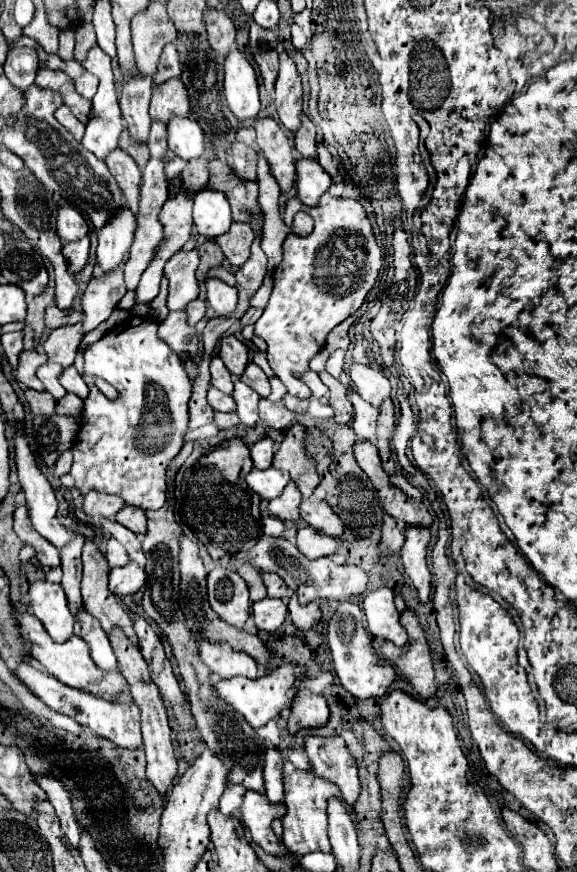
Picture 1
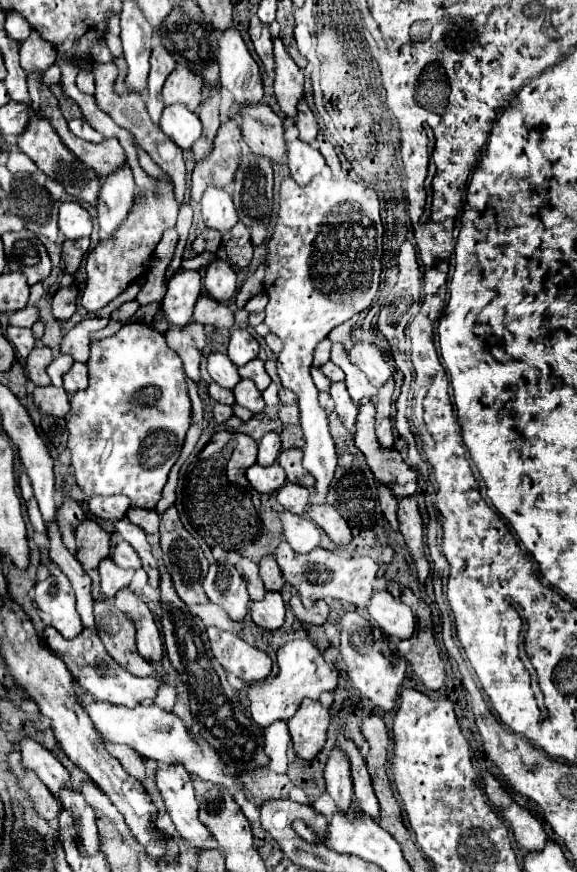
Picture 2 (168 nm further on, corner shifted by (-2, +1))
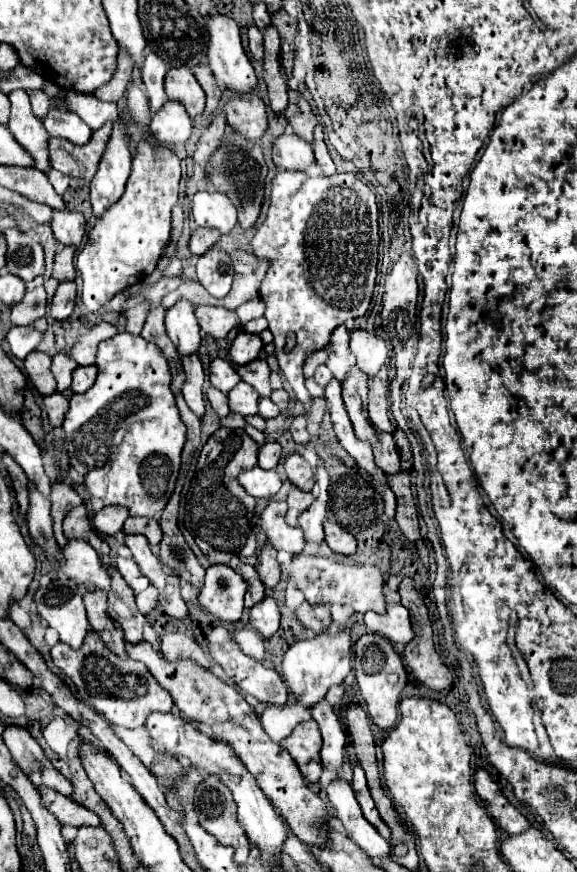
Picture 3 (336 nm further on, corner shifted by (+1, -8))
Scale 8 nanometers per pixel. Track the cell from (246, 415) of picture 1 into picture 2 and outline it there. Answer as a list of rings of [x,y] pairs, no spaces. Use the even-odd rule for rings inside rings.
[[[241,379],[235,387],[233,387],[233,395],[235,395],[235,403],[243,405],[247,409],[251,409],[253,413],[261,413],[265,403],[261,397],[261,391],[255,387],[253,381],[249,379]]]

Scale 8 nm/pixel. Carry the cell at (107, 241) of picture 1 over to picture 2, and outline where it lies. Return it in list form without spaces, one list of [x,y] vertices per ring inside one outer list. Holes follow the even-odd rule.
[[[125,163],[123,167],[117,167],[111,175],[101,179],[97,219],[103,233],[111,235],[121,225],[121,221],[129,213],[135,193],[137,193],[137,187],[135,187],[129,163]]]

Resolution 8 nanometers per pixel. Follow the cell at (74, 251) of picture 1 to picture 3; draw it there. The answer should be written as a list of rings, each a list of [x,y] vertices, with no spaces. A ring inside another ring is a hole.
[[[62,246],[56,252],[56,260],[54,260],[54,270],[52,276],[60,282],[68,282],[76,278],[76,268],[74,268],[74,254],[76,248],[74,246]]]

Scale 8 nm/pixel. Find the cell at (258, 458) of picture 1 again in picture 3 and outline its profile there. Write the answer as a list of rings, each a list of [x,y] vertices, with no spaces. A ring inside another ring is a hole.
[[[266,442],[264,446],[260,446],[260,452],[258,452],[258,466],[262,470],[272,470],[278,466],[280,462],[280,444],[278,442]]]

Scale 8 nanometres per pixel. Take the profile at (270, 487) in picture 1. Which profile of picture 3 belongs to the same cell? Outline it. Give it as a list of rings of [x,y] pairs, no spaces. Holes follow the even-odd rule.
[[[258,466],[252,470],[244,470],[238,480],[244,490],[254,498],[272,498],[282,486],[282,480],[276,470],[262,470]]]

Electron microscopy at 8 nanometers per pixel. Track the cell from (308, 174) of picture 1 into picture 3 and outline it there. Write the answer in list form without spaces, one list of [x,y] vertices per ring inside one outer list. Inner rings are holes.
[[[284,134],[274,140],[272,146],[272,162],[278,170],[294,170],[306,172],[316,160],[312,154],[312,146],[298,138],[296,134]]]

